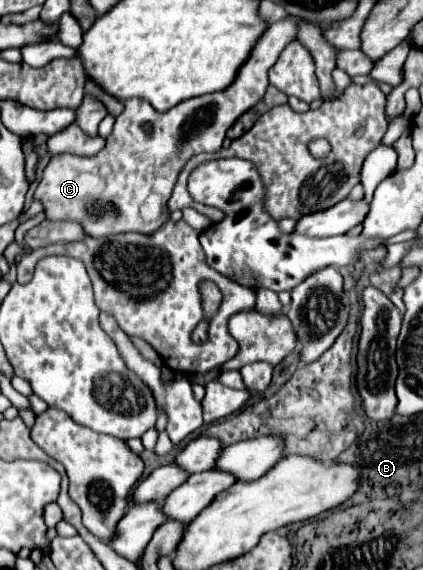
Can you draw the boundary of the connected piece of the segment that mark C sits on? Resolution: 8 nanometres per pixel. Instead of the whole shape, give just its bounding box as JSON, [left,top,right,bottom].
[35,16,297,238]

